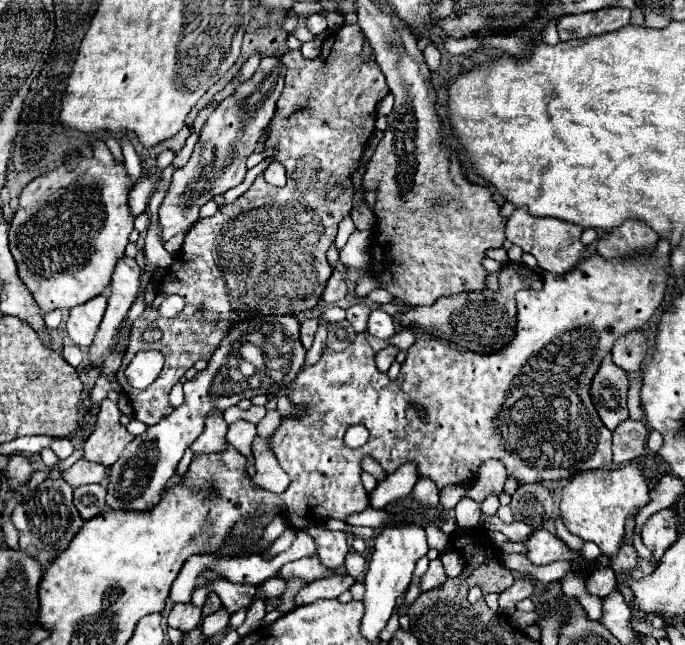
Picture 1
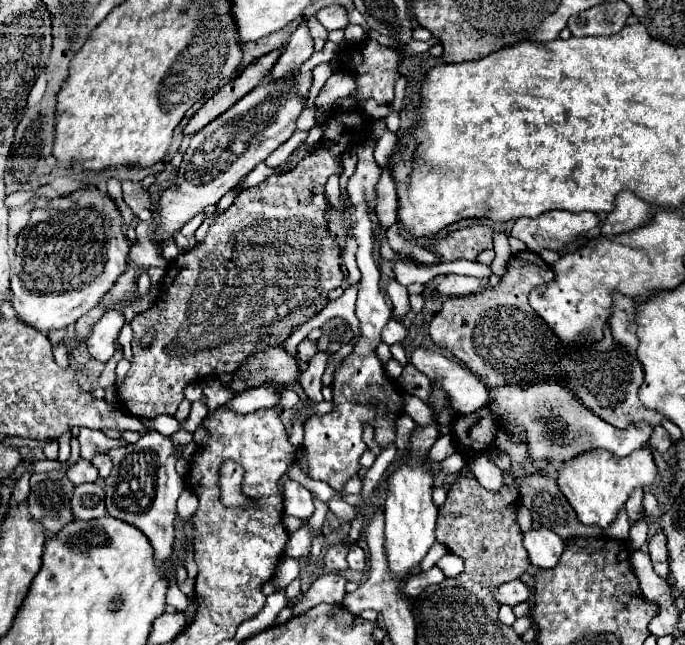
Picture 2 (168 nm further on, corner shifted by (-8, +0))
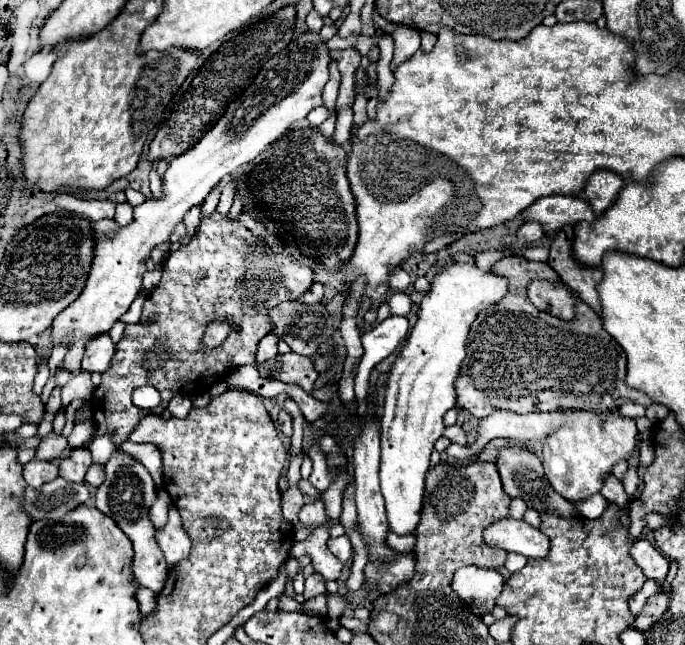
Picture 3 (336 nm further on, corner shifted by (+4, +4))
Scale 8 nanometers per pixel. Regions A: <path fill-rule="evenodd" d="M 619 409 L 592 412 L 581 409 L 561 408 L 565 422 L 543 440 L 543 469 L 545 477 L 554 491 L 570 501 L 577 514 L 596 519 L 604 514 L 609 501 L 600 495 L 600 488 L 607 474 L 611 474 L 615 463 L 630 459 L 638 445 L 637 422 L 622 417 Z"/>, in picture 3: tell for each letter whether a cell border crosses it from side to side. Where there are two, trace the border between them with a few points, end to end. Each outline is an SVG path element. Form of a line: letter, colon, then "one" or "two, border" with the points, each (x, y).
A: two, border (599, 492), (594, 492), (586, 498), (570, 501)

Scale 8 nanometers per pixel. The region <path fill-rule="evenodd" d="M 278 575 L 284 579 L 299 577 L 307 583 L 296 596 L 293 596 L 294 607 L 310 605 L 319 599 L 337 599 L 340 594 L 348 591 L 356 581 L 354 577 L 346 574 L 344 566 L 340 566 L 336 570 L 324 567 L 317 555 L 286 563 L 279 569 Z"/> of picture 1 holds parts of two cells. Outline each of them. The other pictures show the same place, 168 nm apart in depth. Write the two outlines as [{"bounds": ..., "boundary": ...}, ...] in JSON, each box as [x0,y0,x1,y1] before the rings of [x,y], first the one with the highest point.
[{"bounds":[279,555,346,583],"boundary":[[[317,555],[312,557],[304,557],[303,559],[294,560],[292,563],[286,563],[279,569],[279,576],[282,578],[299,577],[304,579],[305,583],[313,583],[316,579],[321,579],[327,575],[346,574],[345,567],[340,566],[339,569],[330,570],[319,561]]]},{"bounds":[293,574,355,607],"boundary":[[[332,574],[324,578],[316,579],[300,589],[296,596],[293,596],[293,606],[303,607],[315,603],[319,599],[337,599],[355,583],[354,577],[348,574]]]}]

